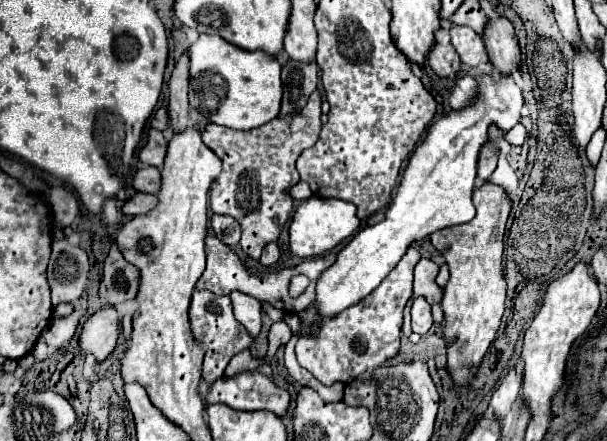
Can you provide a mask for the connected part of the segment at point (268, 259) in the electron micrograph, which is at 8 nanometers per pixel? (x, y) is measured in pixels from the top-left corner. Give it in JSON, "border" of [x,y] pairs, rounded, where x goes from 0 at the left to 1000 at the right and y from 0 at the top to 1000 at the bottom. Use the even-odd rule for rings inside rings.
{"border":[[[442,551],[442,556],[435,560],[435,569],[432,569],[428,596],[432,596],[435,605],[445,605],[445,601],[451,601],[458,587],[461,587],[461,565],[458,565],[458,556],[455,556],[455,551]]]}

